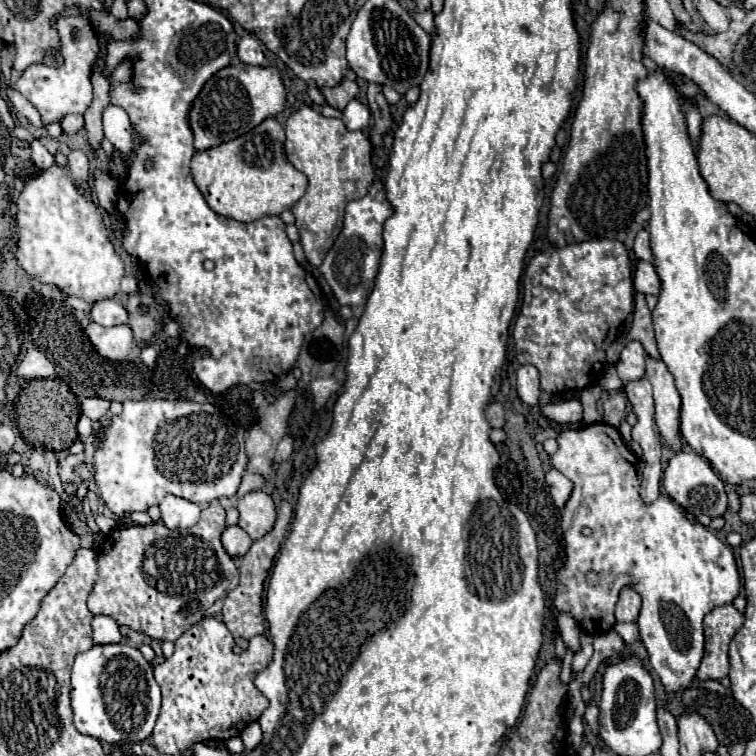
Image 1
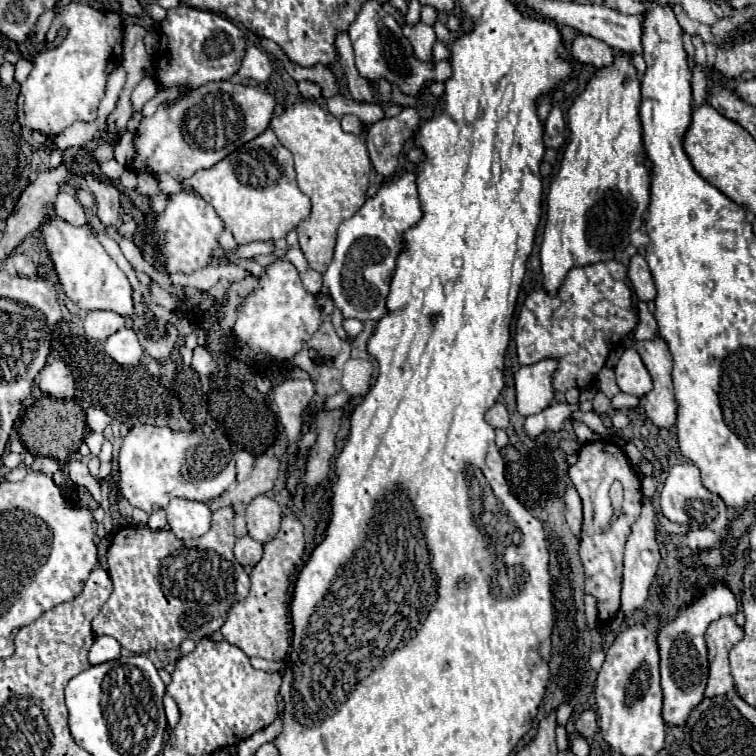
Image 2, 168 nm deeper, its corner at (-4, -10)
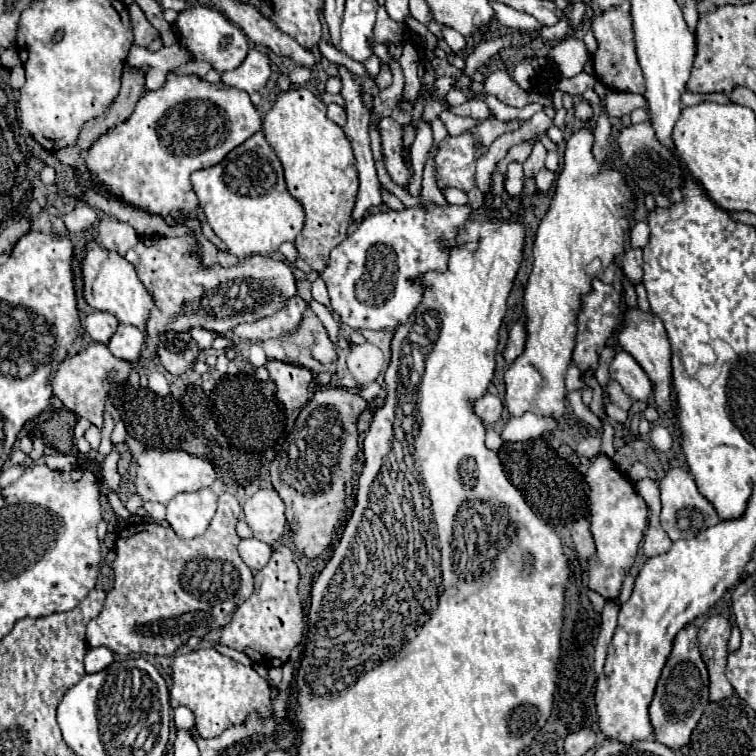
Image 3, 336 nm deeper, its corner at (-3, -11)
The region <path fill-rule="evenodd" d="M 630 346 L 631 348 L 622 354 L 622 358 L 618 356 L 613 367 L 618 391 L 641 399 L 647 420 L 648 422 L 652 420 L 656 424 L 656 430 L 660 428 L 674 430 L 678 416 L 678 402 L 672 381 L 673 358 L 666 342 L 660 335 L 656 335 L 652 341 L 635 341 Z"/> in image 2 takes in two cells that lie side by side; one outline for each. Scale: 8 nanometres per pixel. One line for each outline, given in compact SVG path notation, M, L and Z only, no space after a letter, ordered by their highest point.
M660 335L652 341L635 341L638 354L652 377L653 388L641 400L648 422L656 424L656 430L674 430L678 416L678 402L672 381L673 358Z
M630 346L631 348L622 354L622 358L618 356L614 364L616 383L618 391L632 394L642 400L653 388L652 377L636 347Z

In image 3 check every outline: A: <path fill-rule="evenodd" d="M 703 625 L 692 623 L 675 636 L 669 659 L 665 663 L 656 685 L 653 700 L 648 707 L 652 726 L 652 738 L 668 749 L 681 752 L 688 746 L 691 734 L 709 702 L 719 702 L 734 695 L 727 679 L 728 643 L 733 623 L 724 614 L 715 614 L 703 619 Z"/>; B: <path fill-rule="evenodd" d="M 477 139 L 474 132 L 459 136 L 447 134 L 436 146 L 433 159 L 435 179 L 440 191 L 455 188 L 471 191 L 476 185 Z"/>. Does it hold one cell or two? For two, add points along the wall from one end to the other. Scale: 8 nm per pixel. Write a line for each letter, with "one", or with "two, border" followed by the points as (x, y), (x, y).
A: two, border (698, 625), (696, 638), (700, 656), (707, 672), (709, 681), (708, 699), (710, 701)
B: one

